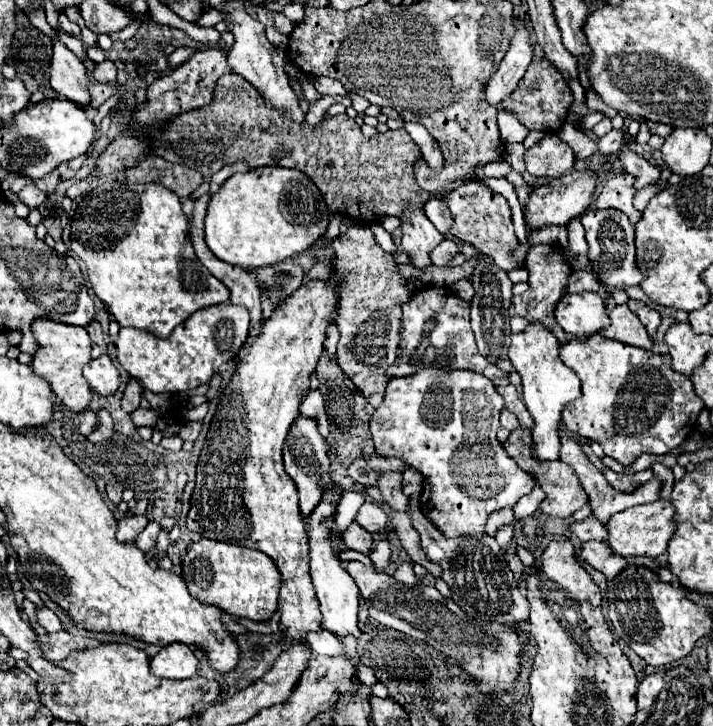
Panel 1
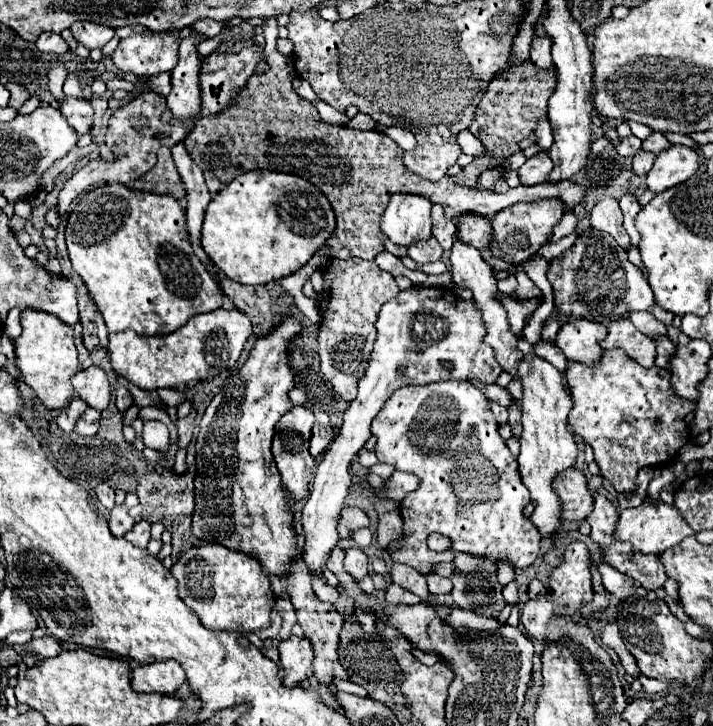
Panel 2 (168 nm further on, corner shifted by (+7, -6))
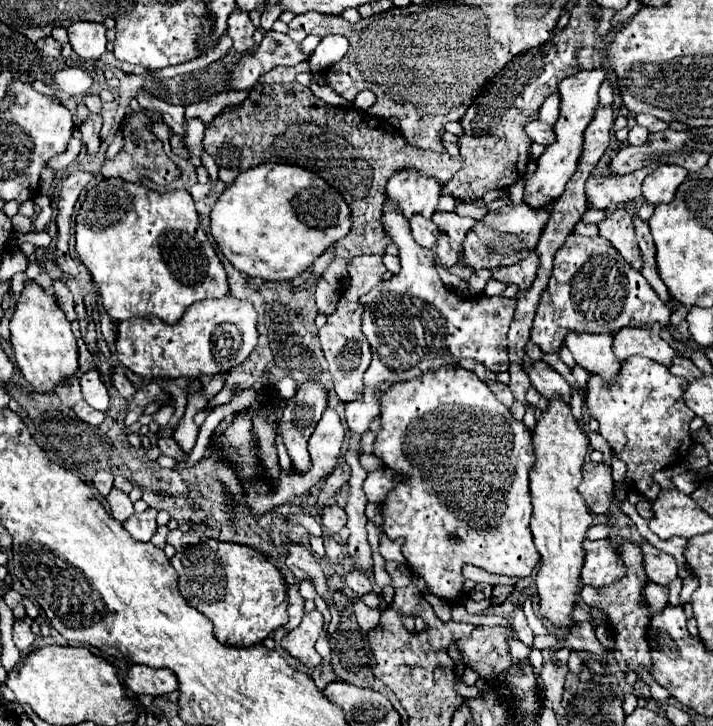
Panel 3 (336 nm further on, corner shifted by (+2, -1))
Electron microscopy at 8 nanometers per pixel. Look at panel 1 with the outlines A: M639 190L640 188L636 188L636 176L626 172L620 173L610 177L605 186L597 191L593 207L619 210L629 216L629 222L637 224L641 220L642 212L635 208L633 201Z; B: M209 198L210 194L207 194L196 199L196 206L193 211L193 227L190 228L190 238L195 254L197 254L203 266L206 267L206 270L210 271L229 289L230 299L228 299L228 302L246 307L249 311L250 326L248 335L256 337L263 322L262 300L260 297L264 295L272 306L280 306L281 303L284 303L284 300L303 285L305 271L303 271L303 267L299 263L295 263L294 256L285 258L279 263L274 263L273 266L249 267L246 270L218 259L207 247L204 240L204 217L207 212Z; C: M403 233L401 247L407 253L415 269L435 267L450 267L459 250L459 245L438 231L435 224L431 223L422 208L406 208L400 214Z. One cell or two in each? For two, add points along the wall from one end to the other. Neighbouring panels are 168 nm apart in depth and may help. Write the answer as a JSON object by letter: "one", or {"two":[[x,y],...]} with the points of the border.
{"A":"one","B":{"two":[[246,269],[254,278],[258,289],[263,294]]},"C":{"two":[[444,238],[430,252],[429,258],[432,264]]}}

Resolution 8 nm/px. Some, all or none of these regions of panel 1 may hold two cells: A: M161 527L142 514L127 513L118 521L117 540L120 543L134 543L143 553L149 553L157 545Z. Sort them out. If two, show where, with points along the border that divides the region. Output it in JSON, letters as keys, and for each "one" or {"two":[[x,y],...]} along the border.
{"A":{"two":[[149,519],[134,540],[135,543]]}}

